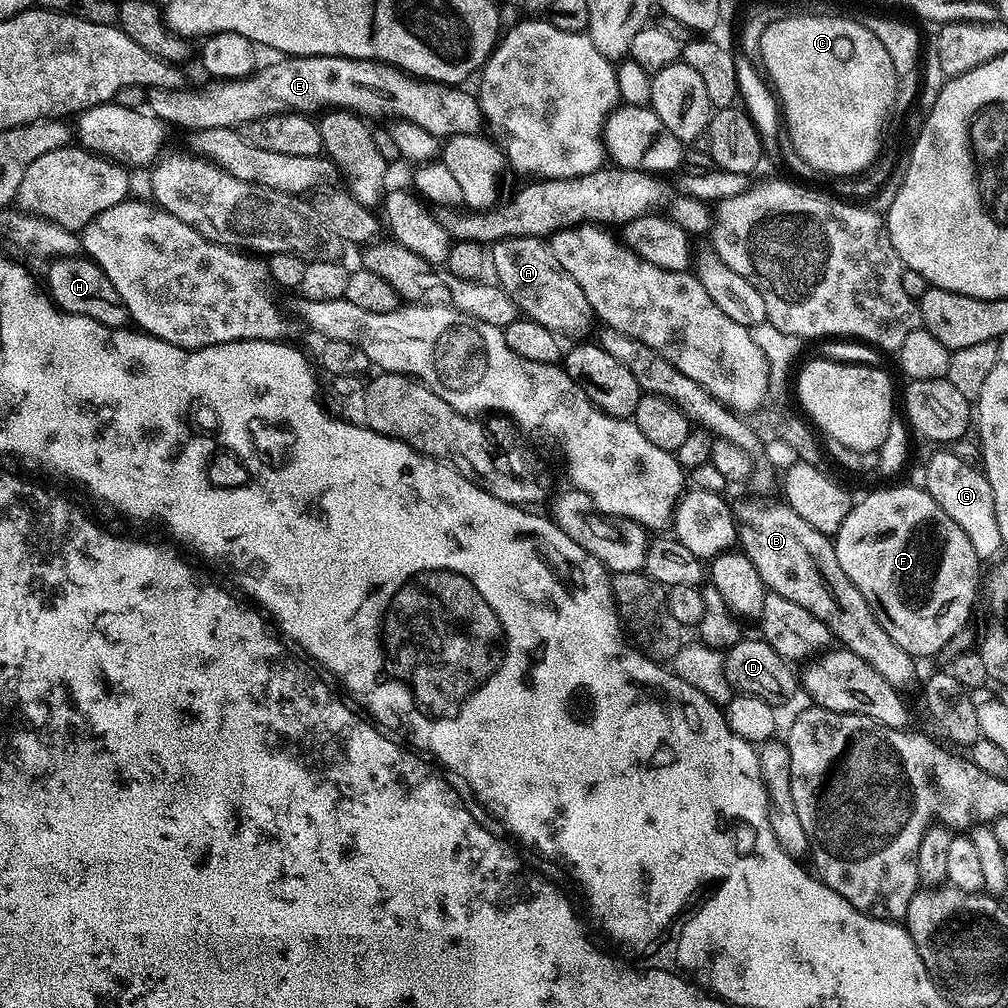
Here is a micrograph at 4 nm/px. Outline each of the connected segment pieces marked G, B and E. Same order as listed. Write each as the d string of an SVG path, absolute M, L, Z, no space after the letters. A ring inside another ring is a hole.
M936 450L928 460L928 473L924 480L934 502L938 502L938 506L942 506L942 510L946 510L958 526L962 526L962 534L970 538L970 546L974 546L976 556L987 558L1005 547L1002 533L998 531L998 518L994 514L994 494L990 490L990 482L975 463L963 461L951 450Z
M744 500L740 505L735 505L734 515L738 525L739 547L750 558L750 562L754 562L754 570L758 570L765 589L782 594L782 598L790 598L790 602L798 602L798 606L810 610L810 614L824 623L843 647L858 654L858 658L870 662L870 666L874 666L874 670L878 670L878 674L882 674L882 678L886 678L886 682L890 682L897 690L904 690L916 676L917 661L909 652L902 650L902 646L898 646L898 642L894 642L886 630L882 630L878 618L872 613L872 607L866 598L862 598L858 586L854 586L854 582L846 578L842 566L838 566L836 546L830 537L814 530L810 522L798 518L798 514L794 514L794 510L790 510L783 502L777 502L771 508L756 500Z
M284 56L259 68L234 80L213 79L213 84L193 92L178 88L151 89L146 96L147 111L165 125L188 128L189 133L215 128L239 129L241 124L254 122L254 118L283 112L320 114L325 110L347 110L378 120L376 122L409 120L414 126L422 126L422 130L430 130L430 134L441 138L477 135L481 131L480 124L485 123L479 99L473 93L471 96L463 92L463 87L421 80L376 60L355 60L345 56Z

